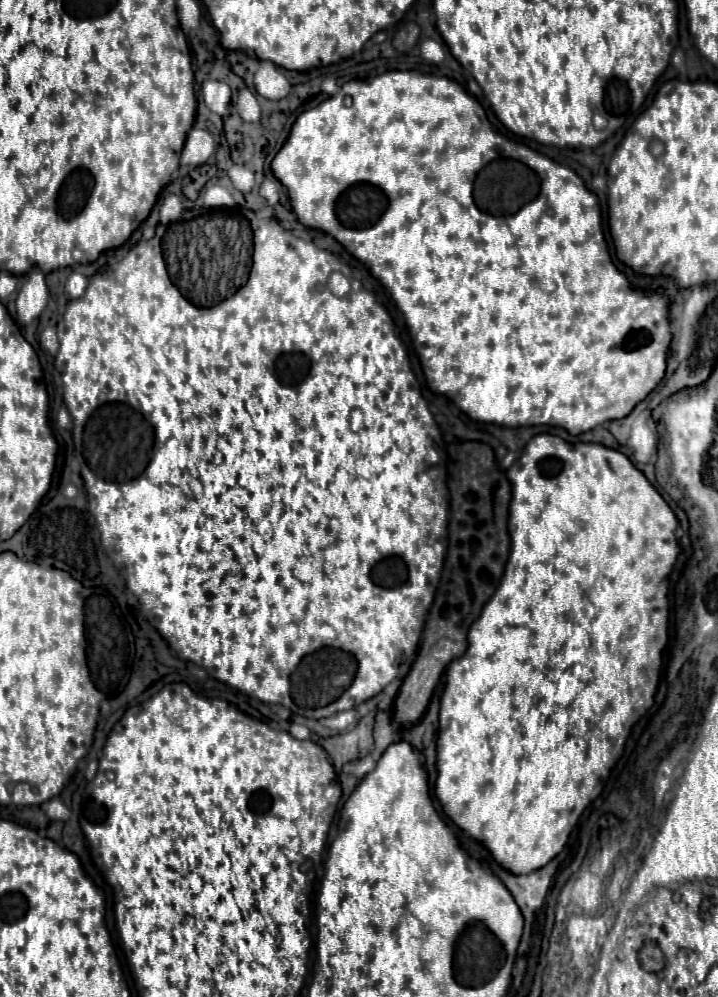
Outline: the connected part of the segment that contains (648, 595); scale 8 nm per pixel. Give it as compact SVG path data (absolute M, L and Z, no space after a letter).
M535 435L523 455L507 469L511 481L511 557L495 597L483 607L479 621L471 627L469 649L463 657L449 663L445 671L445 693L439 709L437 729L437 781L435 795L445 815L471 839L483 843L493 859L511 873L533 873L547 865L565 847L583 809L601 795L603 779L624 752L632 727L654 705L663 670L662 651L668 635L667 577L679 553L675 539L677 517L645 475L631 461L613 449L595 443L567 443L555 435Z

